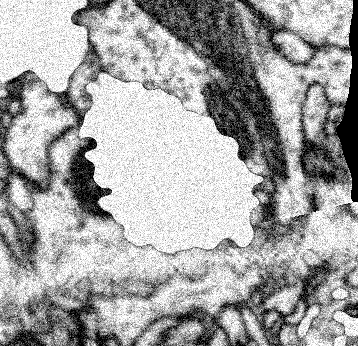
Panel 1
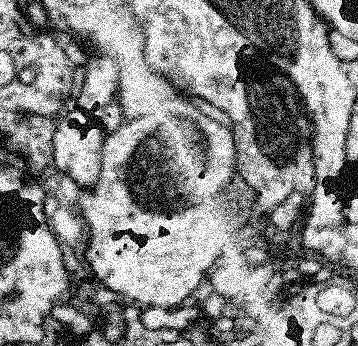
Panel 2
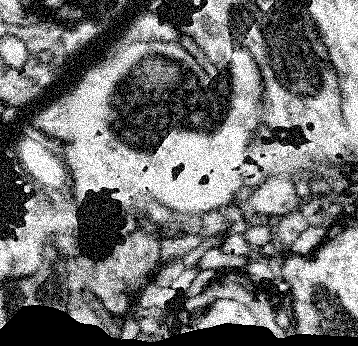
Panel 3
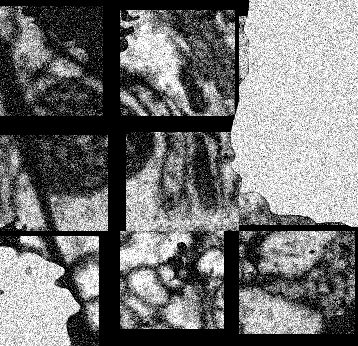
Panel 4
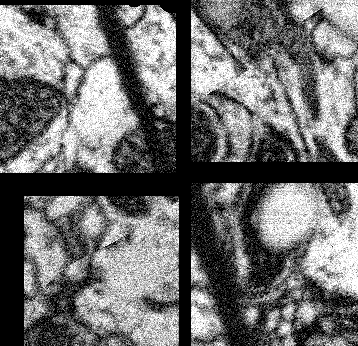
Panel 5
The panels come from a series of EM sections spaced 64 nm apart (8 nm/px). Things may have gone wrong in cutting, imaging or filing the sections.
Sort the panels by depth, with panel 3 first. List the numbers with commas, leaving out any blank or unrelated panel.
3, 2, 1, 4, 5

